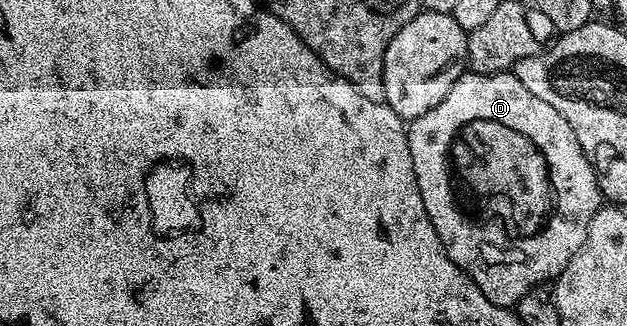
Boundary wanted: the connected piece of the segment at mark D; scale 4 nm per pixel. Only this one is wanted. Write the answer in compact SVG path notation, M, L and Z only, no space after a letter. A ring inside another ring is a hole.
M463 73L448 89L448 97L436 105L436 109L428 109L420 117L416 117L409 124L406 136L408 137L408 149L412 153L412 169L416 173L416 185L420 189L420 197L424 201L424 209L428 209L428 217L432 221L432 229L436 229L436 237L444 245L448 257L460 270L469 275L470 280L498 307L513 308L524 297L524 293L541 288L558 278L558 274L580 253L584 241L588 237L588 229L592 225L592 217L596 217L599 207L604 200L598 182L594 166L588 161L588 157L580 149L580 141L576 141L576 133L572 133L572 125L552 109L552 105L540 101L522 82L512 73L501 75L476 75Z

